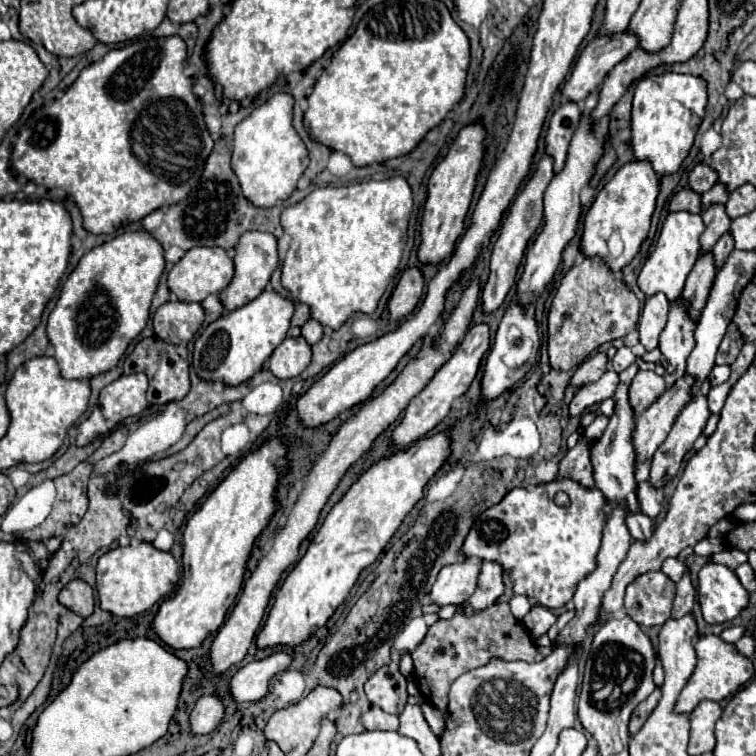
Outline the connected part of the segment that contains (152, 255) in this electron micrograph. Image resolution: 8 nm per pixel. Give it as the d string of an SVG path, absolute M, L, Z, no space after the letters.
M146 230L118 234L80 258L62 286L46 328L64 378L92 378L118 364L128 344L144 330L150 318L150 302L164 264L162 244Z

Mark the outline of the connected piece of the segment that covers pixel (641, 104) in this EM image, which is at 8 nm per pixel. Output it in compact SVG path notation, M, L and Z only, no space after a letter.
M660 74L644 76L632 100L632 138L630 148L636 160L652 164L658 178L676 174L682 160L688 156L698 126L706 112L706 84L698 76L686 74Z

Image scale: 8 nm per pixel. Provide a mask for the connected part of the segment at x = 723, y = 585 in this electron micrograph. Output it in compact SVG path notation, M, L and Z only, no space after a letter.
M706 564L698 572L698 602L708 624L722 624L748 606L748 592L726 566Z

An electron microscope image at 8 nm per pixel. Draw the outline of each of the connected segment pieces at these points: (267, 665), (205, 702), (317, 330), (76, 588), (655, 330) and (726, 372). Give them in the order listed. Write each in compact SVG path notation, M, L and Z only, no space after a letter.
M274 652L272 656L250 662L242 666L230 680L230 696L236 702L258 702L268 694L270 680L290 666L292 658L284 652Z
M202 696L190 712L190 734L202 736L218 728L224 714L224 706L216 696Z
M312 318L302 326L302 336L306 338L308 344L316 344L322 338L322 334L324 334L324 330L322 330L320 322L316 322Z
M72 580L58 596L60 604L74 614L88 618L94 612L94 592L84 580Z
M662 292L648 296L644 302L638 322L638 332L640 332L640 342L646 350L654 350L658 346L658 336L666 326L666 304L668 298Z
M716 366L716 368L710 372L710 382L712 382L712 386L724 384L728 378L730 378L730 366Z

